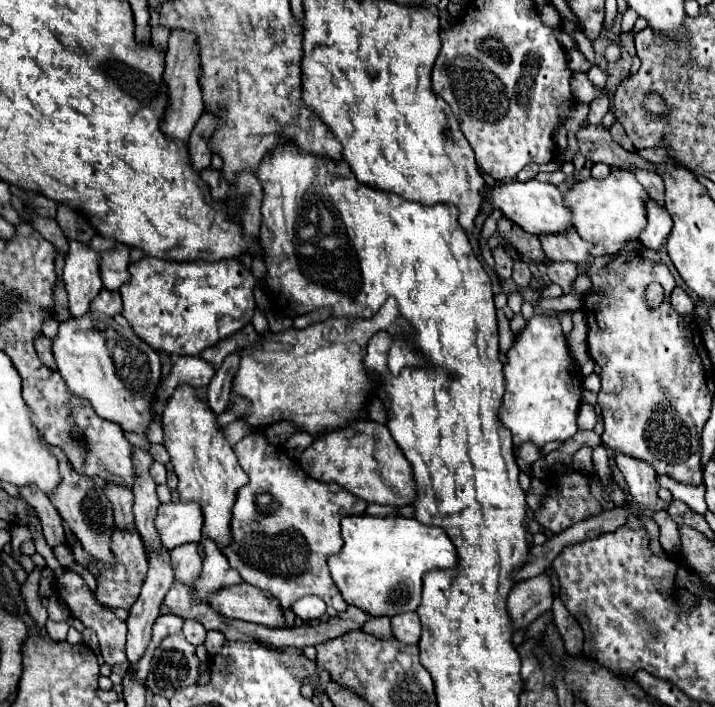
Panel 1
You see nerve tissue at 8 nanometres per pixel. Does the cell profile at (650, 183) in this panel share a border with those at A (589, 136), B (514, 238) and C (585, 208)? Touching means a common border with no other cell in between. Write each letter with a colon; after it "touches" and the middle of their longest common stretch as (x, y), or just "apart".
A: touches (641, 168)
B: apart
C: touches (639, 181)

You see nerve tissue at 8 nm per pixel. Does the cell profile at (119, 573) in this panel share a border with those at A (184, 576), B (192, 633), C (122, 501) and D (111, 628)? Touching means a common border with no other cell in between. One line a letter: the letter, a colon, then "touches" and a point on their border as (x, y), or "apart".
A: apart
B: apart
C: touches (124, 529)
D: touches (100, 602)

